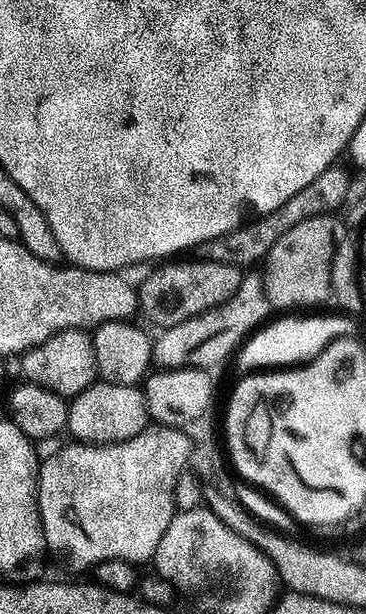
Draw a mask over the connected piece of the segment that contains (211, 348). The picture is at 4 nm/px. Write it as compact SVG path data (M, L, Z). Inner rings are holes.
M243 273L242 283L236 293L219 306L205 310L203 314L192 316L175 326L167 326L162 334L152 342L152 362L155 367L164 370L210 370L218 366L226 357L233 355L242 346L256 328L271 317L272 307L261 273Z

